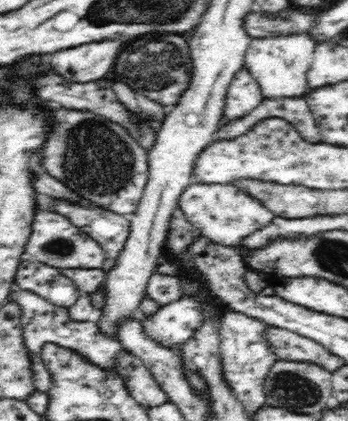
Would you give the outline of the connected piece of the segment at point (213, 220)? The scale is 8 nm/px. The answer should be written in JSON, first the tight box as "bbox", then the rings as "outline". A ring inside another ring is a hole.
{"bbox":[179,182,275,247],"outline":[[[193,182],[186,188],[180,196],[179,208],[184,212],[189,222],[199,229],[200,235],[214,241],[216,244],[222,244],[228,247],[234,247],[236,244],[246,240],[252,232],[268,226],[275,216],[270,210],[266,209],[260,201],[240,190],[233,183],[230,184],[204,184]]]}

